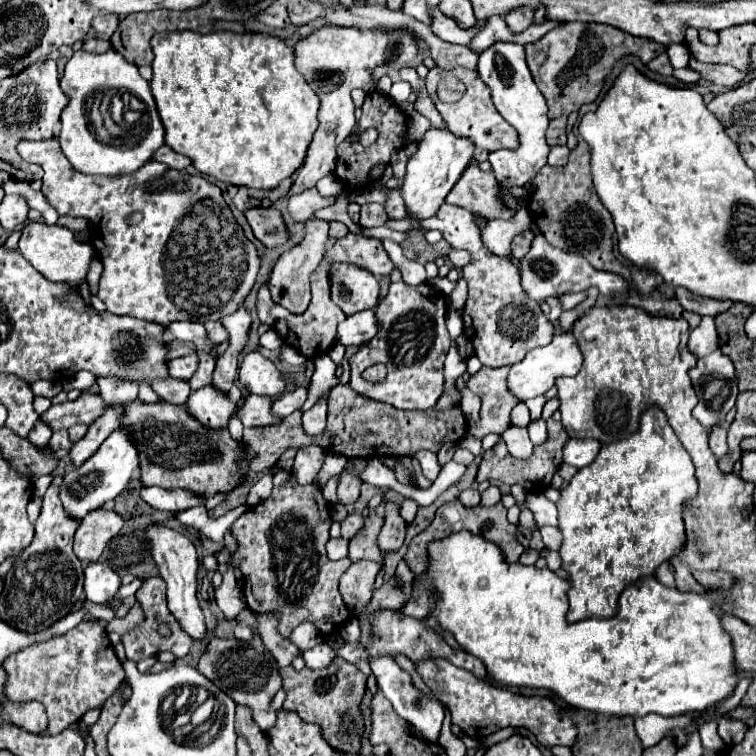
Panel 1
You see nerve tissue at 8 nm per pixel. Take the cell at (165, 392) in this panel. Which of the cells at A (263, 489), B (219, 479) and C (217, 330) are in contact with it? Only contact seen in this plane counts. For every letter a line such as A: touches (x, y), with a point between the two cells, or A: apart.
A: apart
B: touches (172, 403)
C: apart

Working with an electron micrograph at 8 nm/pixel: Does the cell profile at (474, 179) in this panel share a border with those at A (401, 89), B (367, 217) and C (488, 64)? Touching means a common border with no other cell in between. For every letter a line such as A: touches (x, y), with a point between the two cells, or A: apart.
A: apart
B: apart
C: touches (496, 178)

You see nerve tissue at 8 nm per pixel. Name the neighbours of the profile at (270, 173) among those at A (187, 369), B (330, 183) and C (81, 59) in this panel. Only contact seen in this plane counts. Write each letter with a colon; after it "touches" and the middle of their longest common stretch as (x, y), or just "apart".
A: apart
B: apart
C: touches (158, 112)

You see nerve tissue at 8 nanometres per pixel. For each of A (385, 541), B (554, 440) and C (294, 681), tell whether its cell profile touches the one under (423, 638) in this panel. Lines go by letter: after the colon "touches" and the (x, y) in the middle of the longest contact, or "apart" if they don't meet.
A: apart
B: apart
C: touches (329, 664)

